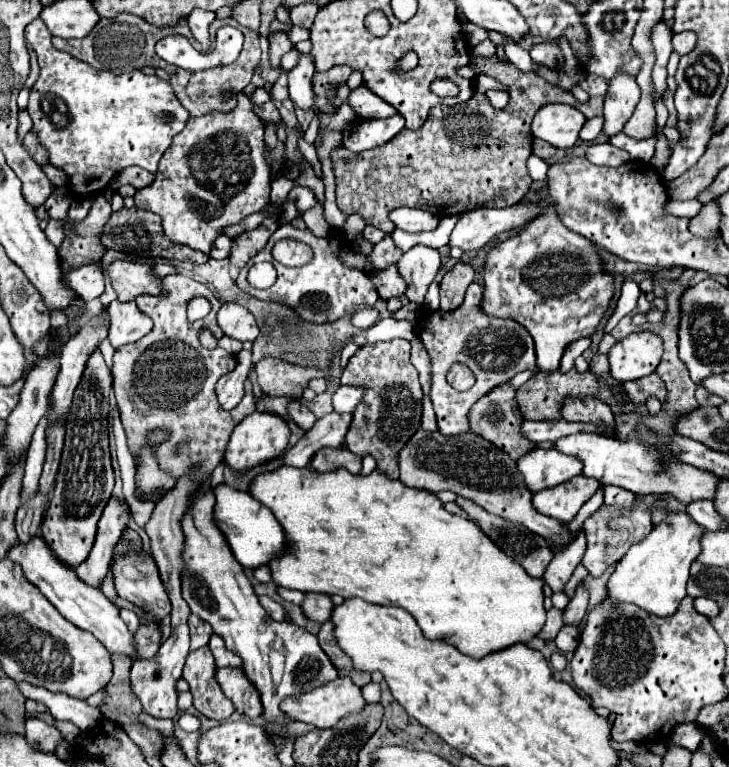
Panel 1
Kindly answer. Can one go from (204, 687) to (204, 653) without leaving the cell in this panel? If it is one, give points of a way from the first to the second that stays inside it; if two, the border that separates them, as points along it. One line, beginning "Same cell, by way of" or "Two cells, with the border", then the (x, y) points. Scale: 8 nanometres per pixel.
Same cell, by way of (206, 669)

